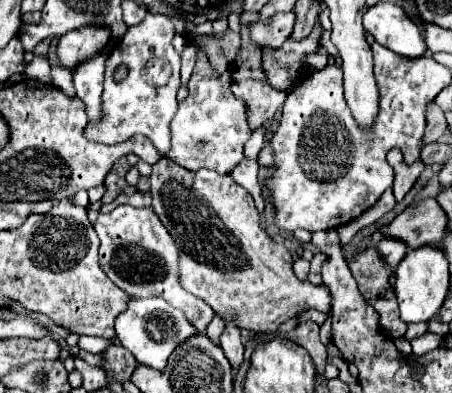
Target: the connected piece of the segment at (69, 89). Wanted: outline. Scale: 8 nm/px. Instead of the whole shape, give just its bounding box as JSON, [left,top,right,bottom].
[51,66,75,94]

